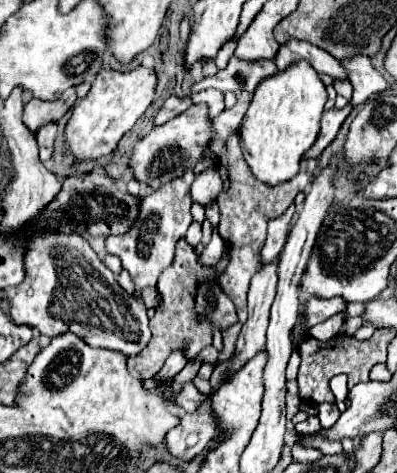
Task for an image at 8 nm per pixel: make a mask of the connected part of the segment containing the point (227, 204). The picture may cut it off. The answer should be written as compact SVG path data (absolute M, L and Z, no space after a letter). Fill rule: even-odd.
M231 135L225 143L227 151L217 157L219 161L219 173L223 179L223 191L219 193L219 211L221 211L221 221L219 221L219 235L223 241L229 245L229 263L219 275L219 285L223 287L225 295L235 303L239 321L245 323L247 319L247 289L249 281L255 275L255 271L261 267L261 247L265 241L265 231L267 231L267 221L279 217L301 193L317 167L317 159L303 159L301 161L301 171L295 179L281 183L277 187L269 187L259 183L253 175L251 169L247 167L243 153L241 153L241 141L237 135Z

